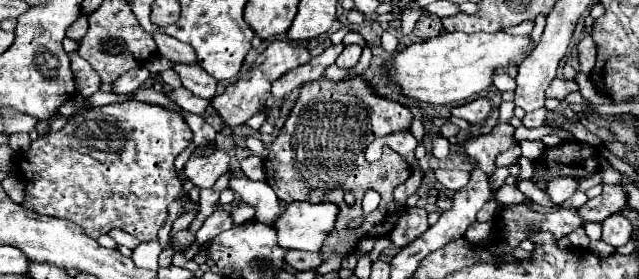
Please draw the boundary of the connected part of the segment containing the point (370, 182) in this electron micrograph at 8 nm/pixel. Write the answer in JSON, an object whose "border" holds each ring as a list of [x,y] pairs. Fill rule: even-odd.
{"border":[[[353,77],[343,81],[327,81],[317,79],[301,87],[301,93],[279,131],[277,139],[271,145],[269,155],[265,157],[265,173],[267,183],[275,187],[275,193],[281,201],[331,201],[339,203],[339,219],[335,223],[335,235],[327,239],[323,245],[323,259],[331,253],[347,255],[351,253],[351,245],[361,237],[377,237],[387,235],[397,223],[403,207],[393,201],[393,189],[405,183],[411,175],[409,163],[391,147],[383,147],[383,155],[379,161],[369,163],[365,159],[365,145],[373,139],[387,137],[395,131],[409,129],[413,115],[407,107],[387,97],[375,93],[371,83],[365,77]],[[367,189],[375,189],[381,195],[381,203],[375,211],[363,213],[361,199]],[[345,193],[355,195],[355,205],[349,207],[343,201]],[[357,217],[363,217],[361,227],[349,229],[349,223]]]}

